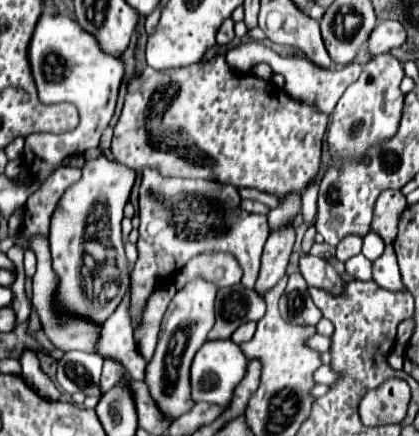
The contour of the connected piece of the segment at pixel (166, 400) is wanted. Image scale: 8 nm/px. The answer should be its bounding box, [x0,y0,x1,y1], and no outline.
[144,280,216,420]

